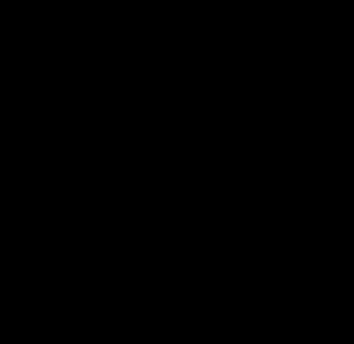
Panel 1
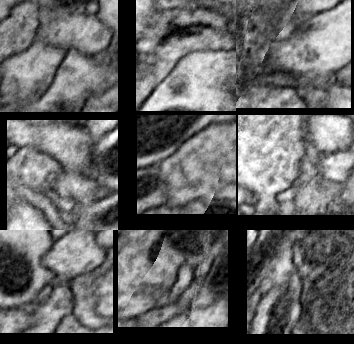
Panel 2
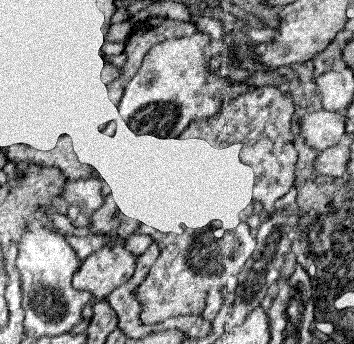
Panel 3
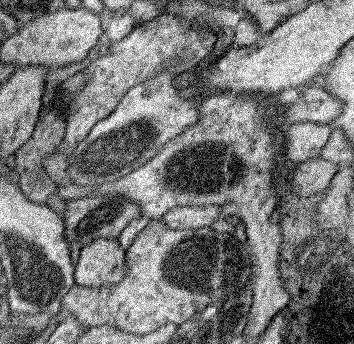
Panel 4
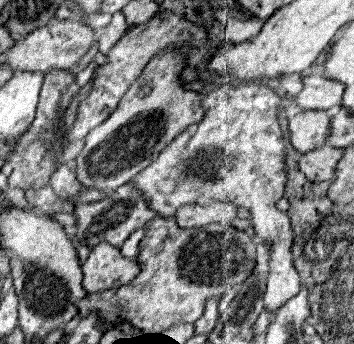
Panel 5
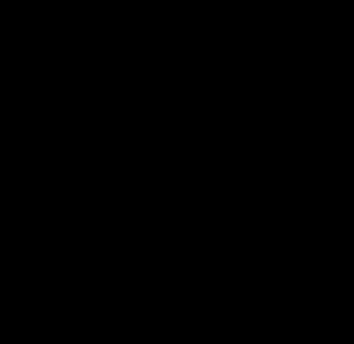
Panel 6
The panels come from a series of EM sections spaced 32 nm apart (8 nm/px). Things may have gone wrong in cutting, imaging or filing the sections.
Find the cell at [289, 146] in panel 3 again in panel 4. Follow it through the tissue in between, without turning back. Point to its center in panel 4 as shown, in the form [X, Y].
[232, 142]

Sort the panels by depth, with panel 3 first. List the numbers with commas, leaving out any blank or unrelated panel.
3, 2, 5, 4

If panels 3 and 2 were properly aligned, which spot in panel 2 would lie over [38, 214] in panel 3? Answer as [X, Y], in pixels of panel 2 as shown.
[31, 202]

